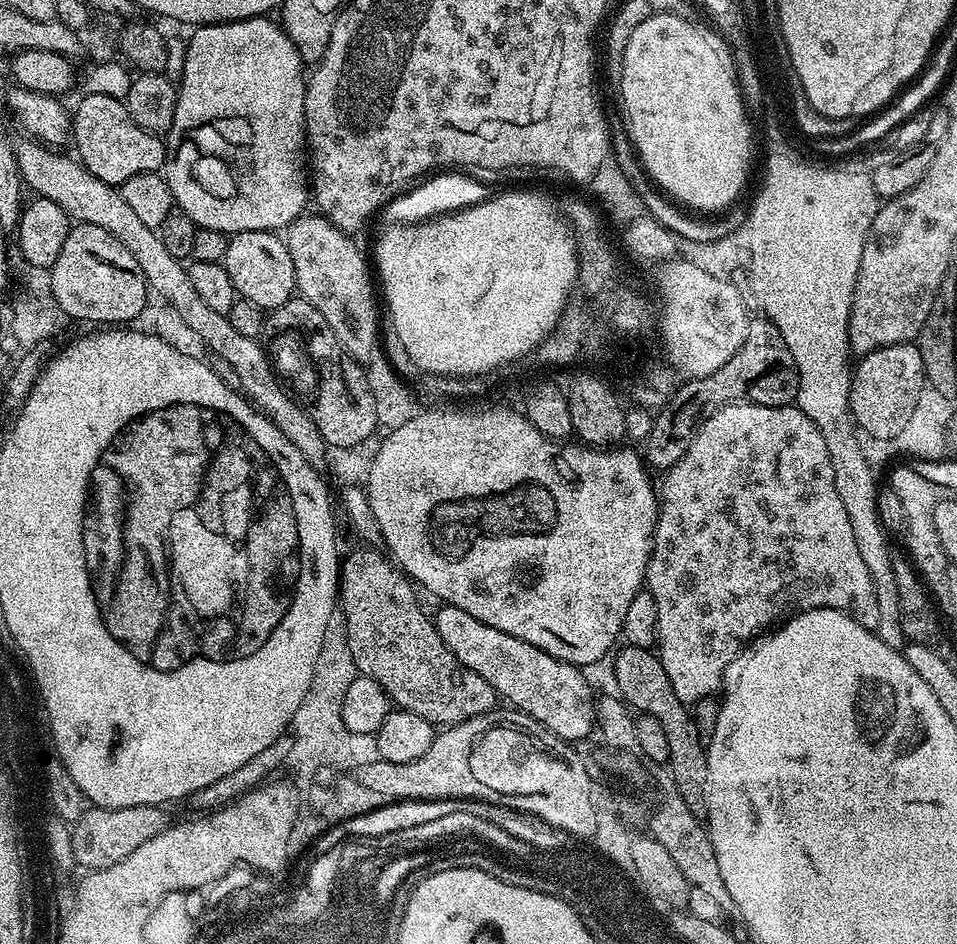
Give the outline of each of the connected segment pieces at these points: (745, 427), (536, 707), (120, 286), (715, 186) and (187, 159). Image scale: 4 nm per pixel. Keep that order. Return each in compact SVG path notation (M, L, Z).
M747 402L727 404L700 425L686 454L682 454L680 461L667 469L663 476L664 485L658 488L659 504L656 529L652 535L652 553L648 559L646 591L654 594L654 602L658 602L658 655L666 670L666 678L670 678L670 686L674 686L674 694L678 694L682 703L695 706L708 696L716 696L721 691L730 662L734 662L736 655L749 641L761 630L771 629L777 622L783 622L798 612L833 608L848 613L863 628L876 629L878 598L874 594L874 582L870 582L870 570L866 570L866 562L862 562L862 554L858 554L854 526L850 526L846 506L842 506L838 486L834 486L834 466L830 462L830 450L826 450L826 438L822 438L822 430L818 430L818 426L814 426L814 422L806 418L800 408L775 408Z
M444 604L437 612L434 612L434 623L442 642L446 642L448 649L478 678L486 678L490 686L496 691L501 701L509 700L511 707L518 712L524 712L527 716L533 716L546 730L550 730L558 738L569 742L584 740L593 734L594 725L597 723L596 708L597 697L591 685L588 684L585 673L575 664L567 664L565 660L554 658L538 646L530 646L530 642L514 638L502 630L494 630L494 626L486 626L486 622L478 622L478 618L470 618L466 610L458 610L458 606Z
M77 223L69 227L68 237L58 254L58 262L51 268L54 304L67 319L89 320L92 326L128 326L139 321L146 306L148 282L145 280L134 254L114 238L106 234L102 226Z
M653 14L646 18L626 45L618 89L624 103L624 116L628 119L626 131L632 137L632 146L648 179L657 189L665 188L674 199L700 212L720 212L739 198L748 180L752 128L748 125L745 97L725 37L698 23L695 19L683 20L670 15Z
M252 16L249 20L229 20L227 24L205 24L193 32L196 33L192 37L188 36L186 40L185 70L182 71L182 78L178 81L177 106L174 110L173 124L166 133L166 151L162 169L162 175L172 191L175 207L182 209L197 228L209 228L229 234L287 229L290 224L305 215L304 207L310 204L310 172L306 167L304 131L305 61L300 59L300 52L294 46L294 42L290 42L283 27L268 16Z

